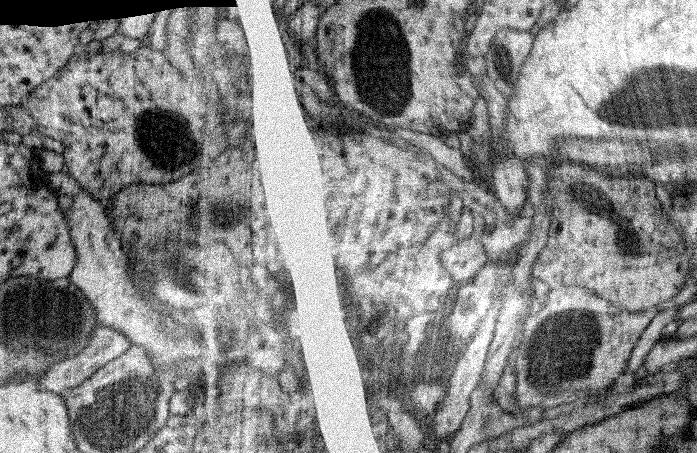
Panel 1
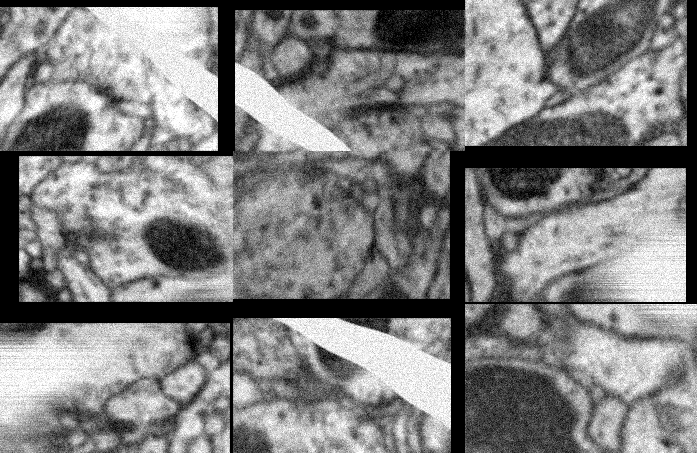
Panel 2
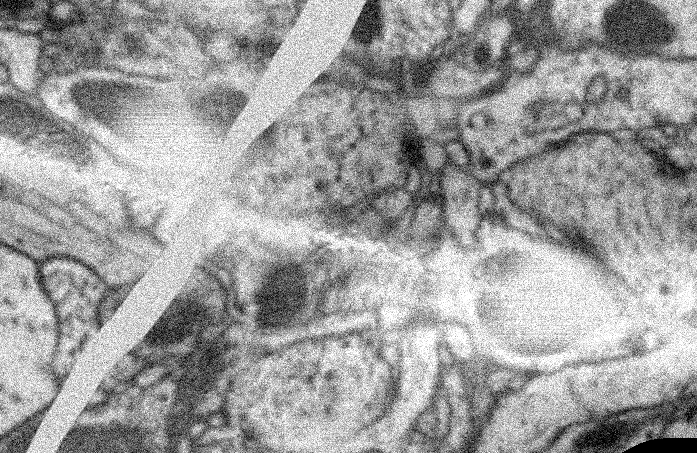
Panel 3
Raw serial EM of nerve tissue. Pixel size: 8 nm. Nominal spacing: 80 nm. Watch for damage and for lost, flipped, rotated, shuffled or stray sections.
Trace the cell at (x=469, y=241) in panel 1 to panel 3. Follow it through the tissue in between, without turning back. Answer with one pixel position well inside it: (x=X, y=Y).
(x=395, y=203)

